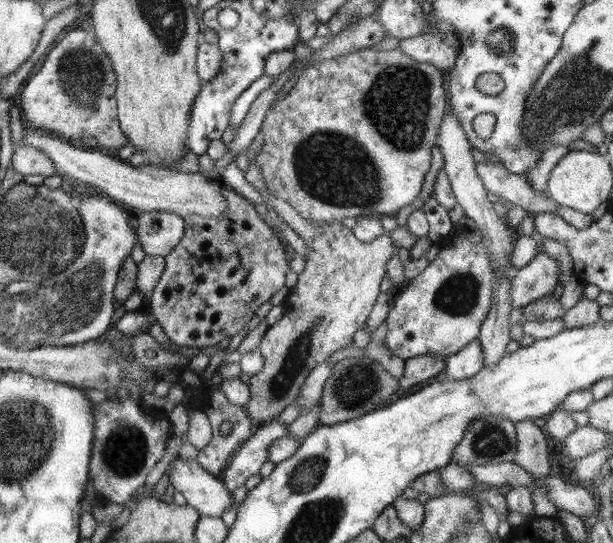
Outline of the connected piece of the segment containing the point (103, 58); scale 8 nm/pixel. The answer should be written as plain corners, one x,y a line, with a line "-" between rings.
89,27
67,30
63,40
57,42
55,47
48,50
41,69
35,75
25,81
23,91
20,91
18,97
21,99
20,109
24,112
23,120
29,122
33,128
45,129
50,133
60,136
65,141
70,139
75,140
85,139
85,137
95,137
95,139
97,139
99,142
100,149
112,154
115,154
121,147
123,147
123,145
128,142
128,139
126,139
125,134
122,133
121,127
119,126
119,121
117,120
116,73
114,72
109,56
105,53
105,50
101,47
101,45
94,40
92,31
89,29

